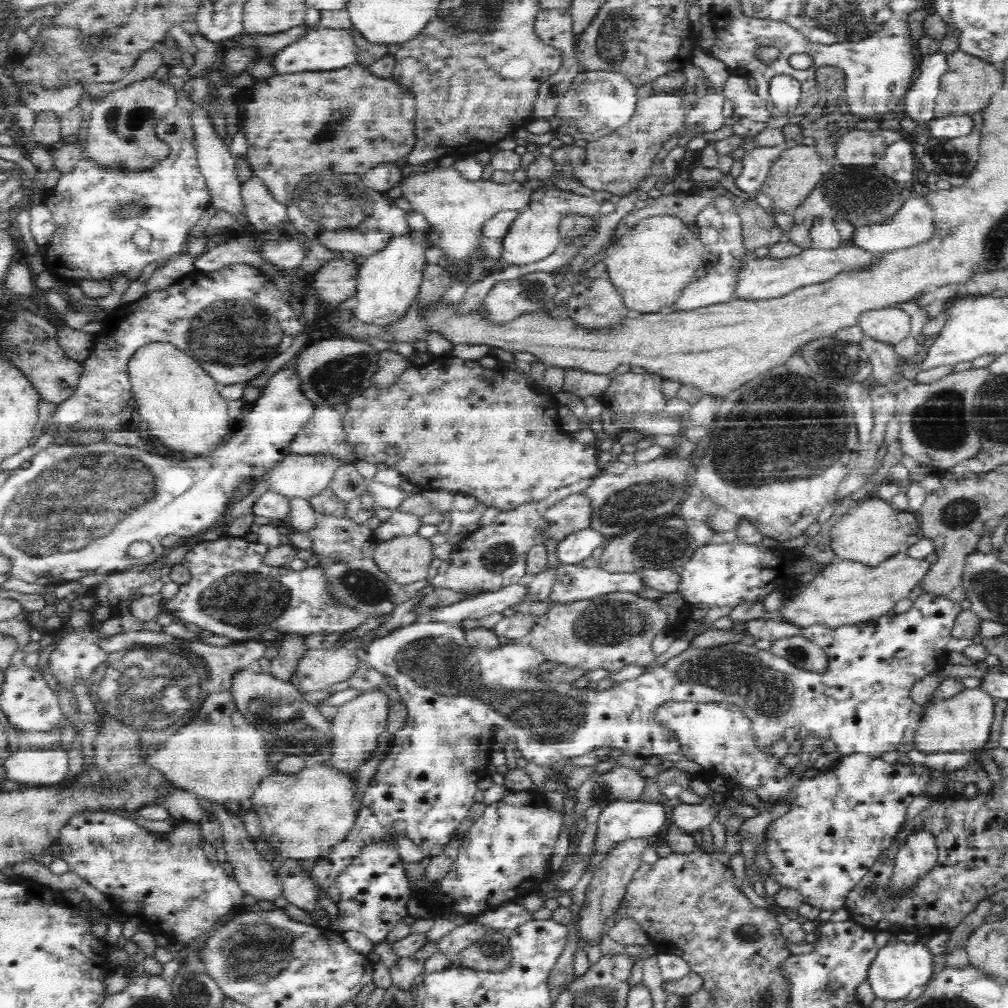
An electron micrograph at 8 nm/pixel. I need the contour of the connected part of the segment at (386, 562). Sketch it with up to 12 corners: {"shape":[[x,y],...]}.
{"shape":[[416,532],[381,542],[374,561],[406,584],[428,577],[434,549]]}

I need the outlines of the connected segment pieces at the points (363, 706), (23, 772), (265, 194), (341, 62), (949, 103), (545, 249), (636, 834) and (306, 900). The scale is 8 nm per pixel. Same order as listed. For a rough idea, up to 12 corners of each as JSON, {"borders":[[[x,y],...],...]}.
{"borders":[[[365,691],[330,720],[326,768],[353,779],[387,730],[388,697]],[[23,746],[4,758],[6,779],[56,784],[67,751]],[[253,172],[240,182],[249,224],[266,231],[287,218],[264,179]],[[319,26],[270,63],[279,76],[358,61],[348,29]],[[946,54],[935,118],[976,112],[1002,86],[979,58]],[[533,196],[502,237],[501,260],[528,264],[561,243],[570,214],[594,216],[594,197]],[[616,800],[596,820],[593,852],[664,826],[662,802]],[[296,859],[277,869],[281,896],[310,913],[318,895]]]}

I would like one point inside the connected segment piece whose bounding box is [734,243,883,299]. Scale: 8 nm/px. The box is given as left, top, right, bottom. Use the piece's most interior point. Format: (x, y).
(761, 278)

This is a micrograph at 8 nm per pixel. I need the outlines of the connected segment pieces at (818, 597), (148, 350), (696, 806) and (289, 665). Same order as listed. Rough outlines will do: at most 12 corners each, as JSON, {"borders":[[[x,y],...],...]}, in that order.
{"borders":[[[836,560],[781,608],[800,627],[885,616],[932,566]],[[172,342],[126,376],[147,433],[206,455],[234,429],[220,384]],[[704,802],[674,806],[672,822],[686,833],[704,831],[717,812]],[[281,634],[269,672],[290,680],[306,652],[306,636]]]}

